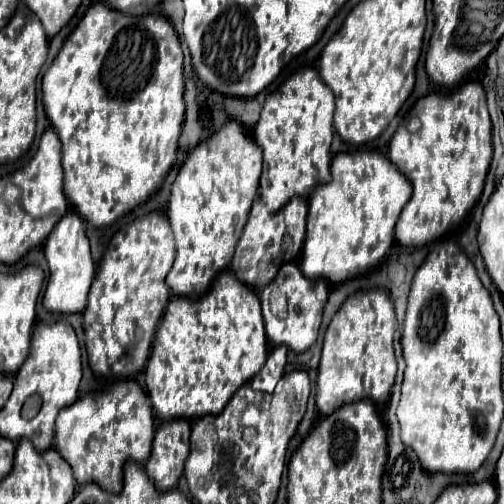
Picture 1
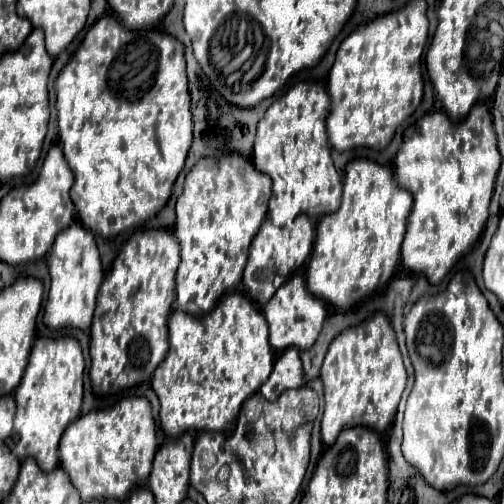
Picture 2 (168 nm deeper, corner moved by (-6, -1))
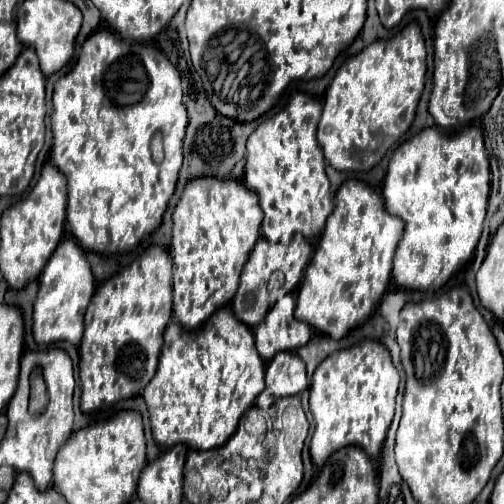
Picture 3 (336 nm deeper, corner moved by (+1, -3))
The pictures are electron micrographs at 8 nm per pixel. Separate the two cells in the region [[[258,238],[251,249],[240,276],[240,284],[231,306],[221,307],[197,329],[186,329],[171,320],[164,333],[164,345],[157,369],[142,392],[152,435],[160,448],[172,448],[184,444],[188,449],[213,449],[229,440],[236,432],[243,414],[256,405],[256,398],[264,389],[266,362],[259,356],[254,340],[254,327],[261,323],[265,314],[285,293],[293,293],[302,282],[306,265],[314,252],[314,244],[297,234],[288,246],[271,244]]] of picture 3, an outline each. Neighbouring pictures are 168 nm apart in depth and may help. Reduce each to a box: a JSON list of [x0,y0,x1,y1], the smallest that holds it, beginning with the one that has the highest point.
[[231,234,314,327],[142,306,266,449]]

